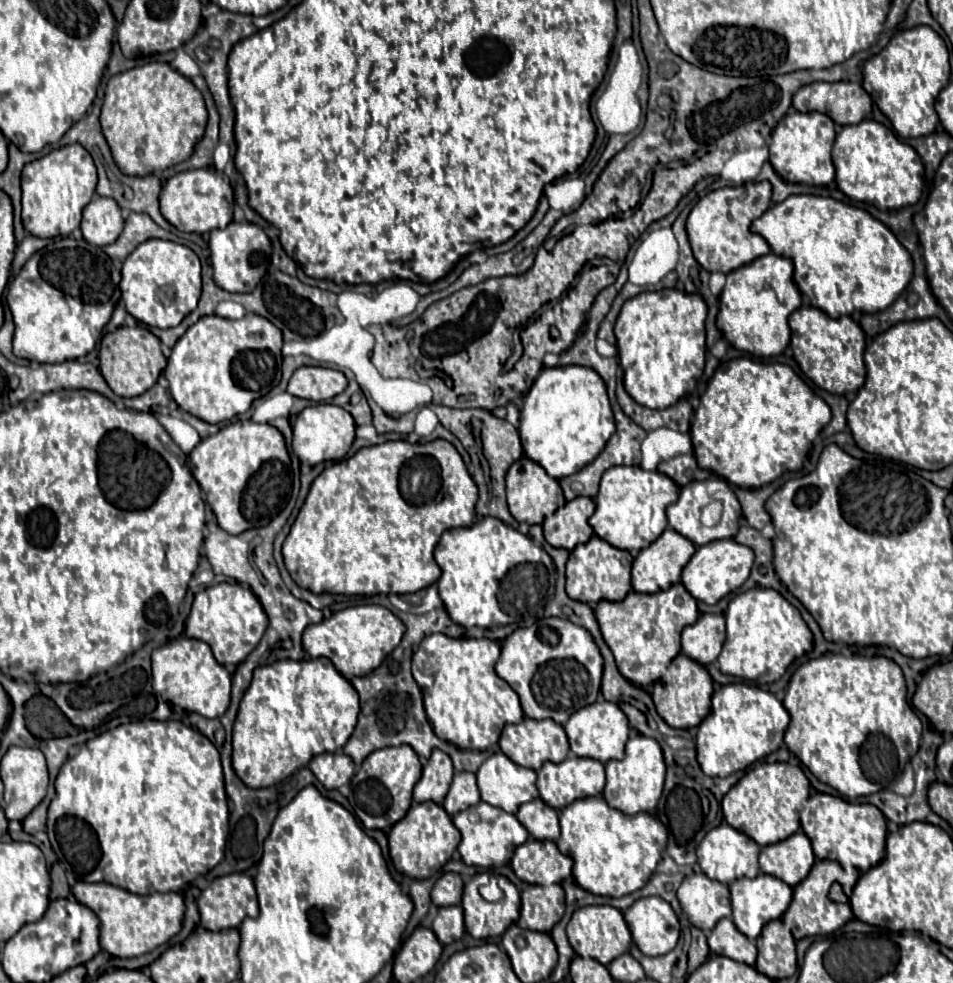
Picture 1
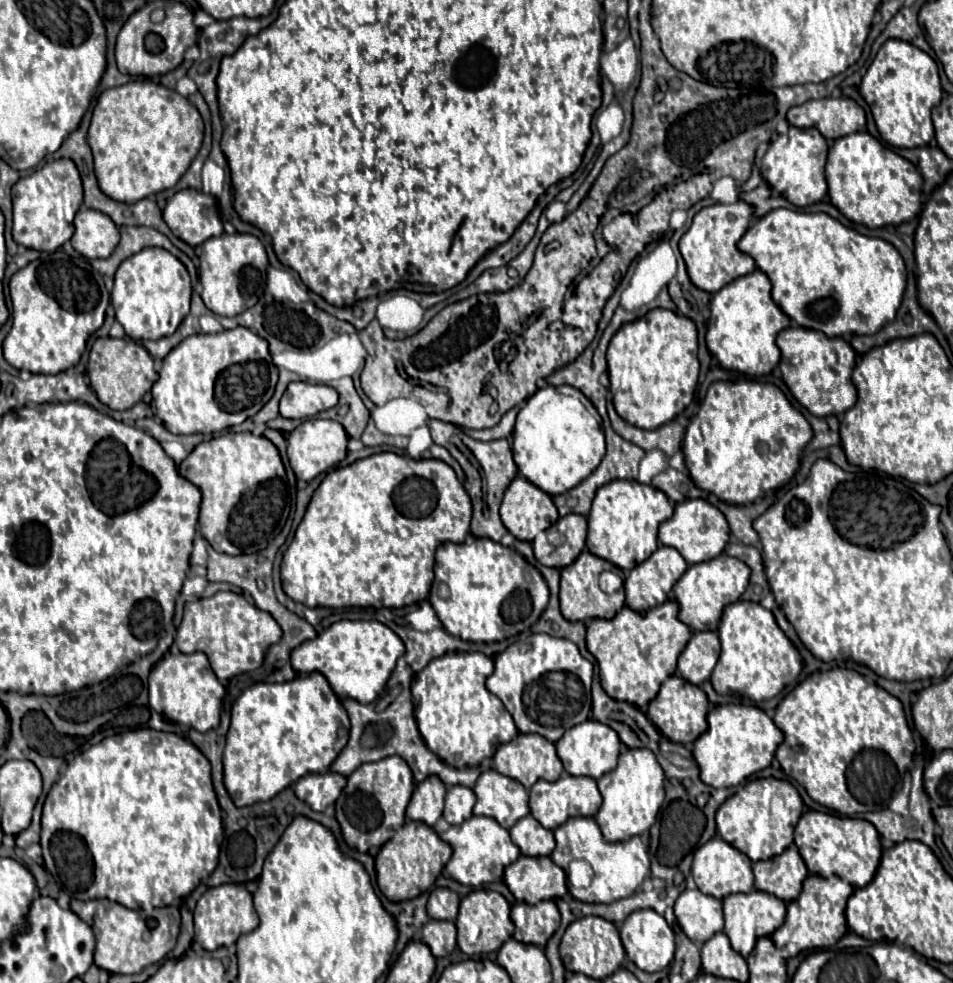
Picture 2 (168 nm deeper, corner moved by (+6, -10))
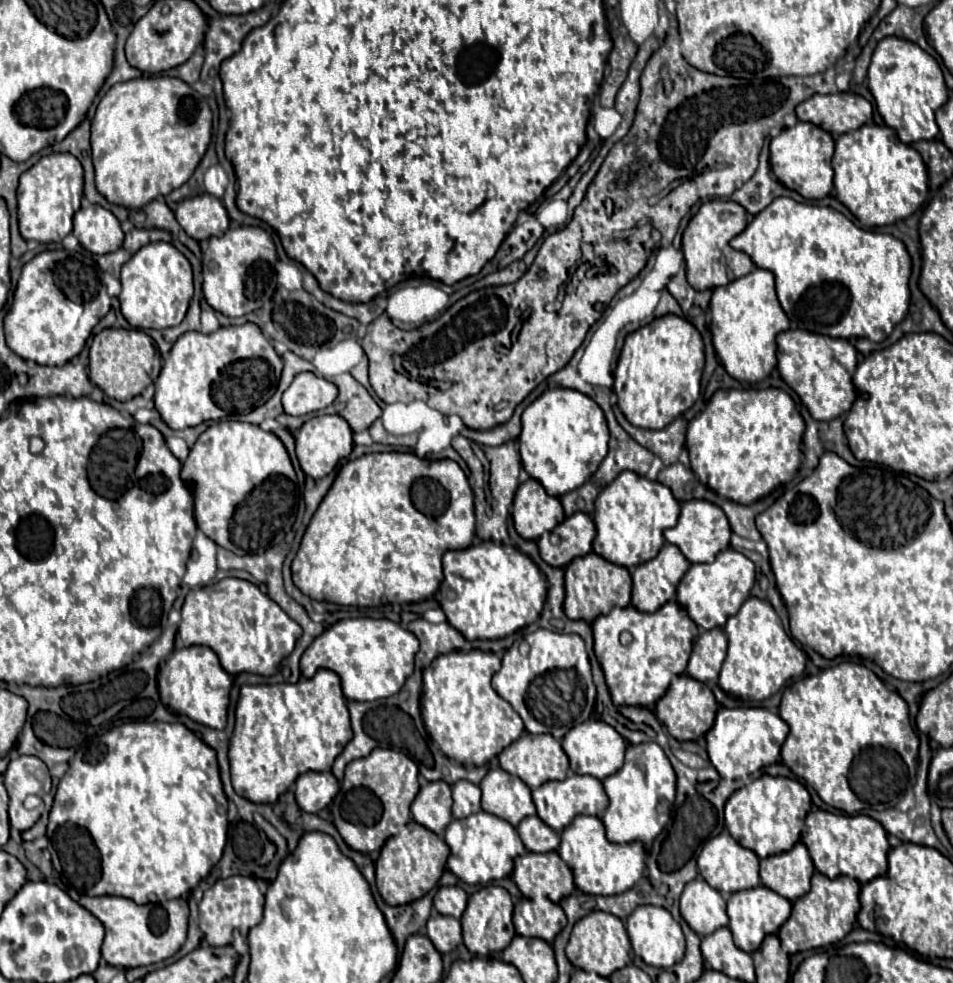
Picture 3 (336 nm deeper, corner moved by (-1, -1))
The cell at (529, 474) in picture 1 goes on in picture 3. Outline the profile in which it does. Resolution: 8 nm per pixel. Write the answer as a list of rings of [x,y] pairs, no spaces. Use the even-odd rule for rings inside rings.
[[[527,480],[519,486],[511,514],[517,534],[525,540],[537,540],[565,518],[561,502],[549,496],[537,480]]]

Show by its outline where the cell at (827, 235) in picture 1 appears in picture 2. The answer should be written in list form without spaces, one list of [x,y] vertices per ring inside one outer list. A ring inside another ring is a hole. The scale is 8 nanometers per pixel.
[[[774,209],[746,231],[746,235],[738,241],[738,249],[748,253],[756,261],[756,267],[770,277],[774,303],[794,323],[806,329],[822,331],[828,337],[842,337],[846,333],[876,333],[896,317],[906,289],[904,261],[892,243],[878,237],[860,235],[826,213]]]

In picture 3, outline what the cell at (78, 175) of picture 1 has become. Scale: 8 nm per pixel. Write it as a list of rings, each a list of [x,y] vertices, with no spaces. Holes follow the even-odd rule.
[[[47,154],[25,170],[19,178],[19,232],[23,240],[61,242],[73,230],[73,212],[81,207],[84,176],[79,160],[73,154]]]

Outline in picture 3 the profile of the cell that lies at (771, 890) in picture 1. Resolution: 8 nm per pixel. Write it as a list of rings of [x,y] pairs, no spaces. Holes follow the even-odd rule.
[[[765,886],[735,892],[727,900],[727,916],[729,916],[729,930],[733,934],[733,942],[739,950],[747,954],[755,952],[767,934],[775,934],[779,926],[789,918],[789,914],[791,914],[791,902]]]

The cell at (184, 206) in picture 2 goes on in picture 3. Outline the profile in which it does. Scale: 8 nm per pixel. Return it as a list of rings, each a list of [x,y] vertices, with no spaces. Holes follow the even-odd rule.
[[[211,194],[183,200],[175,210],[175,218],[185,234],[197,242],[209,240],[215,234],[225,234],[229,228],[229,216],[223,202]]]

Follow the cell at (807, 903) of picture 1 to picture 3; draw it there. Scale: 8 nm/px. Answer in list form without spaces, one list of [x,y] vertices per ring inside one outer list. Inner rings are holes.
[[[815,872],[811,878],[811,890],[793,902],[793,912],[791,912],[789,920],[781,926],[779,940],[787,954],[837,944],[841,938],[845,938],[851,932],[851,928],[857,920],[859,908],[861,906],[859,906],[859,882],[857,880],[853,880],[849,876],[831,880],[831,878]]]

